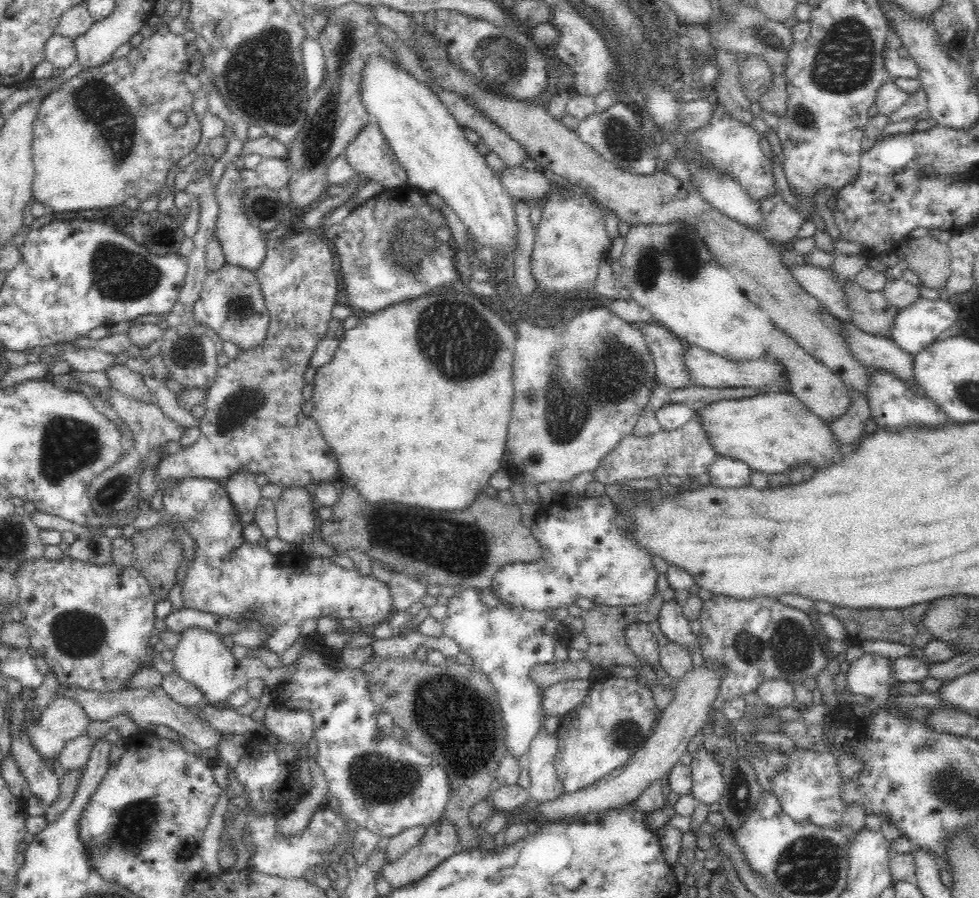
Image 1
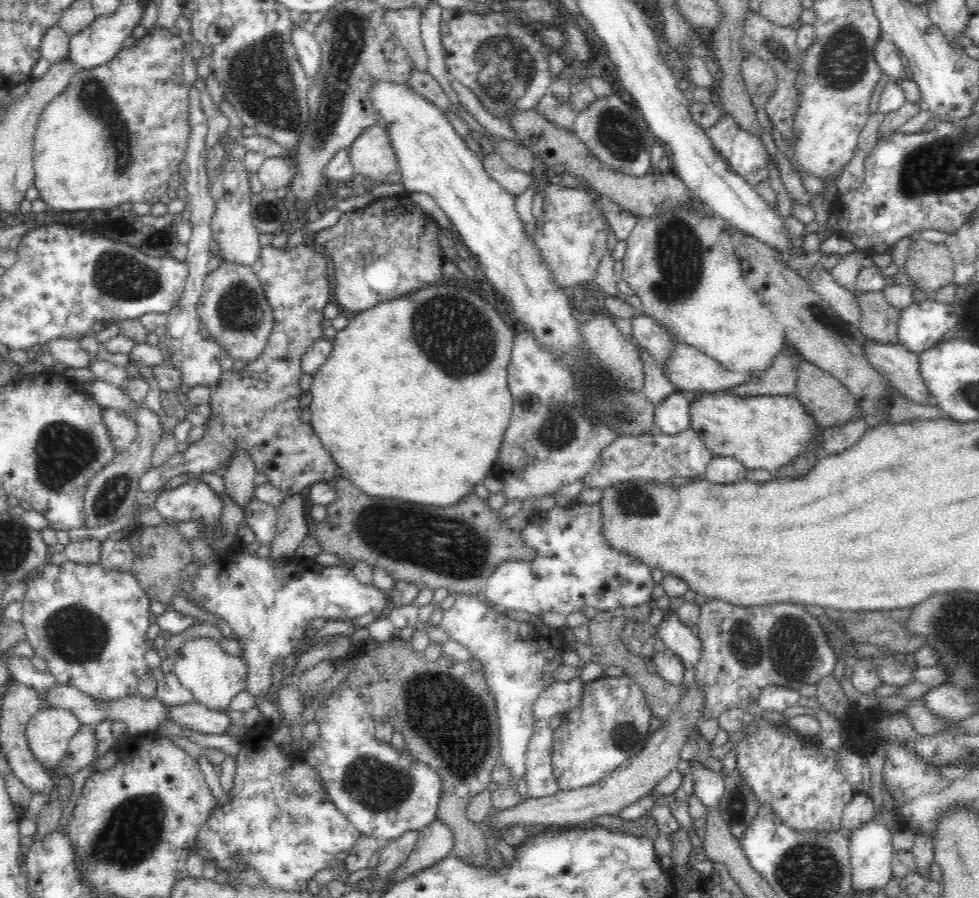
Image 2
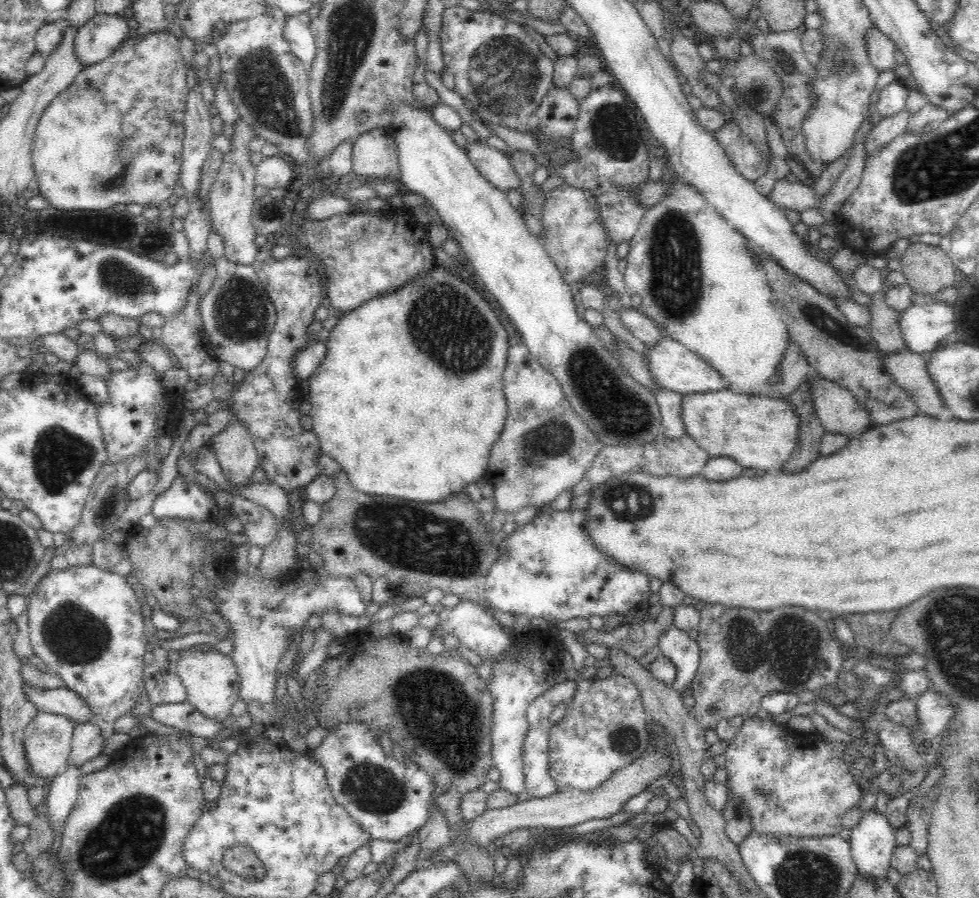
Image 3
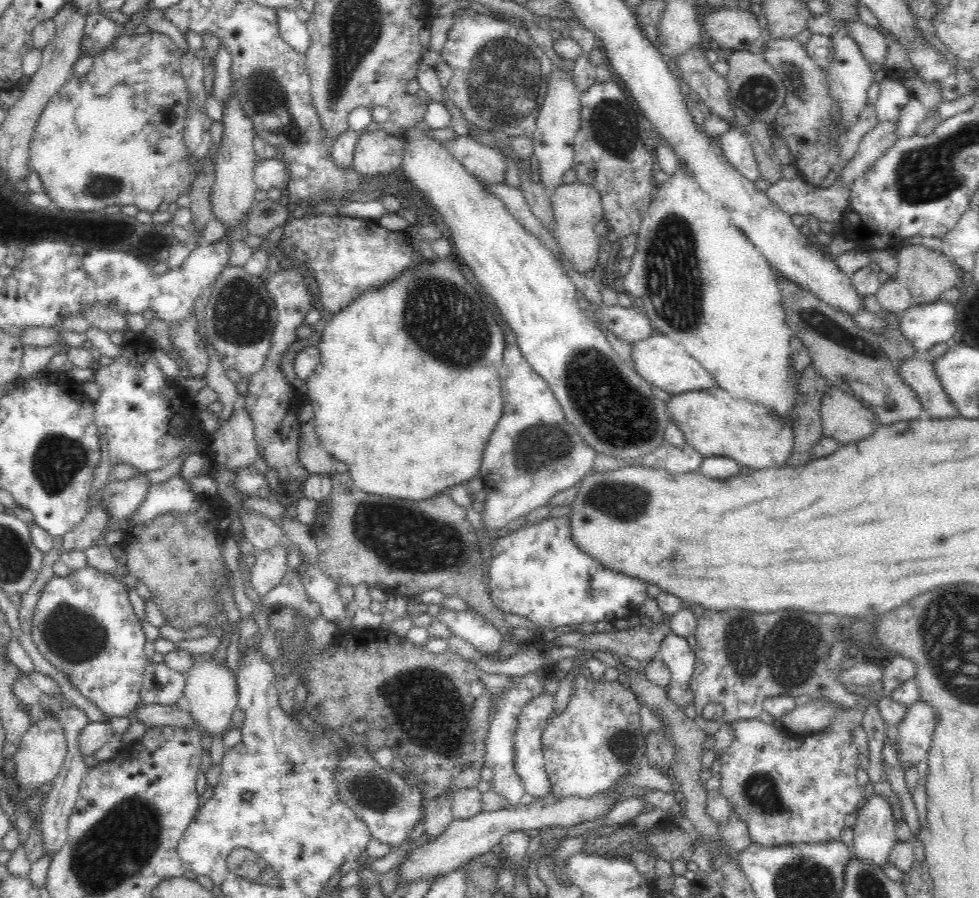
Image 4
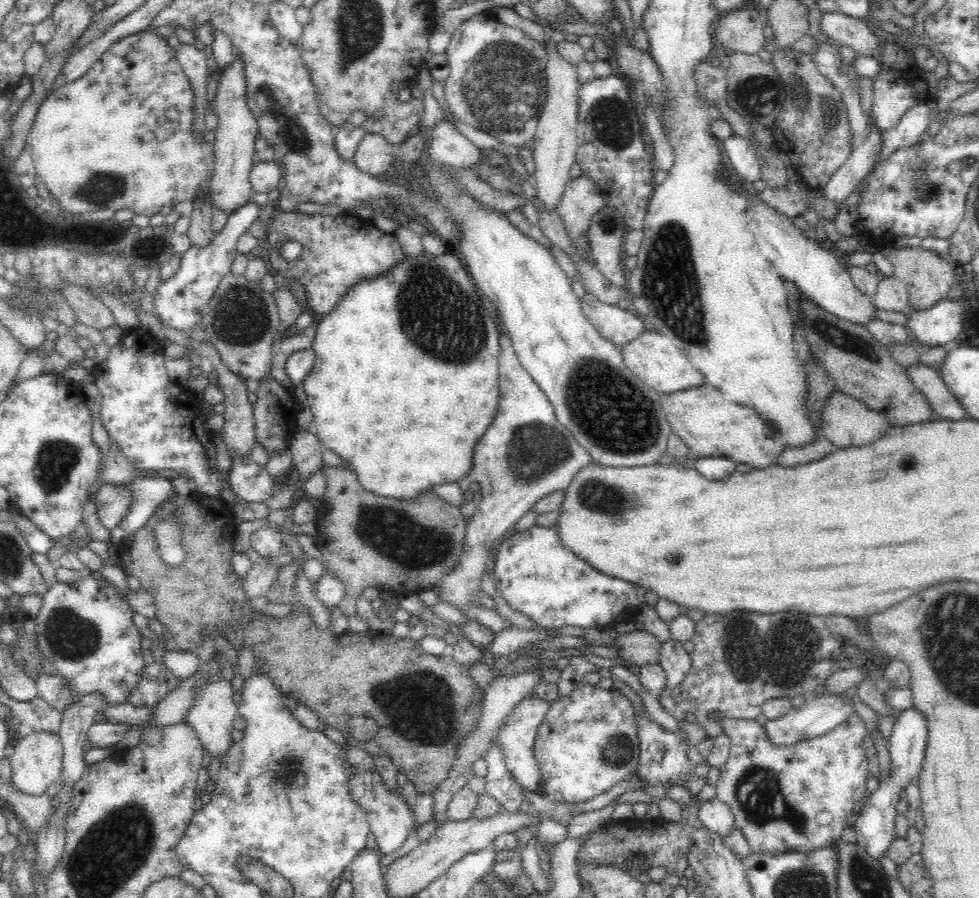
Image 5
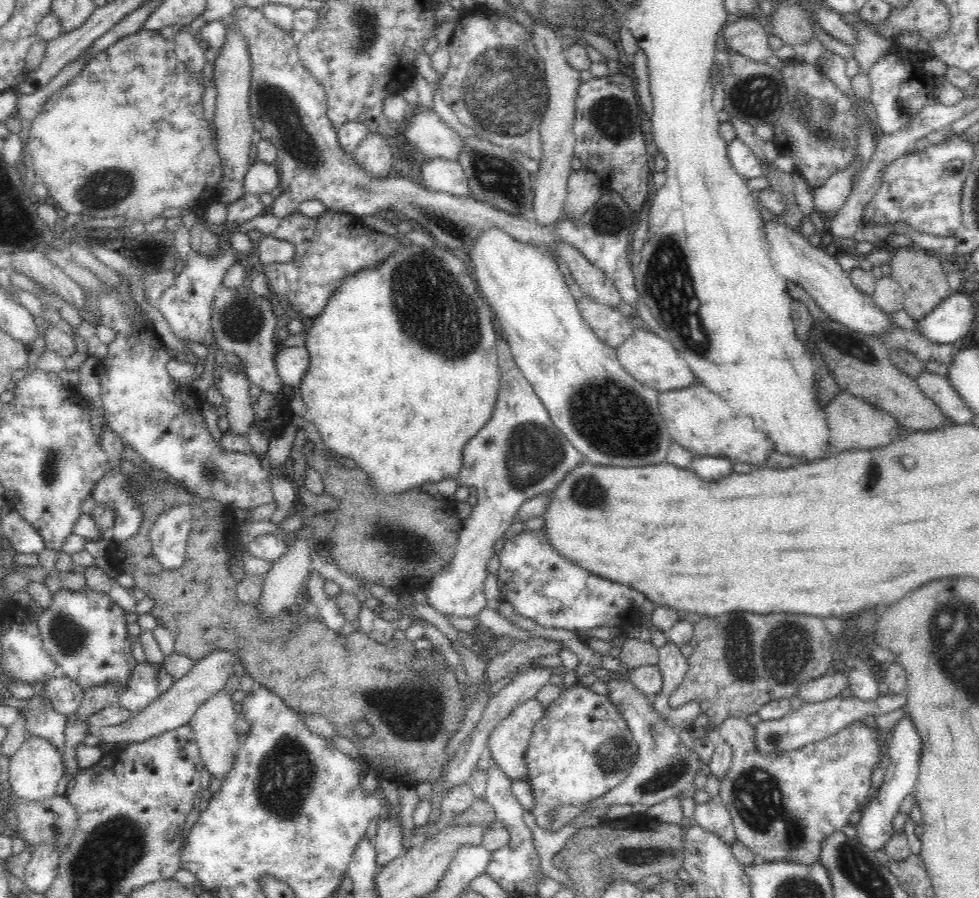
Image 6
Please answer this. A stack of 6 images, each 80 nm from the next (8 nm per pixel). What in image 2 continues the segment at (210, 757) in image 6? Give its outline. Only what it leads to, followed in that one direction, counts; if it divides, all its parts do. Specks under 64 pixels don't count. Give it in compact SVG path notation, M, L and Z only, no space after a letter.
M208 638L188 640L188 642L181 645L174 658L172 658L174 661L172 671L179 678L182 686L192 692L194 702L212 711L227 712L230 710L231 700L245 690L246 665L244 665L244 661L240 657L223 652L218 644L219 642L216 642L216 640Z

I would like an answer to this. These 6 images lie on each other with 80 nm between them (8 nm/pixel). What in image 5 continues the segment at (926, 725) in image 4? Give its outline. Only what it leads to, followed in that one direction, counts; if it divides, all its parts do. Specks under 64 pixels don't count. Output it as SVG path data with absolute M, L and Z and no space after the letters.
M910 708L895 717L893 730L888 738L890 769L887 774L881 774L879 786L874 792L869 792L867 801L862 807L853 829L856 831L857 842L868 854L880 858L885 854L890 844L895 840L895 820L898 812L897 804L905 799L905 788L918 777L926 748L926 719L920 711Z

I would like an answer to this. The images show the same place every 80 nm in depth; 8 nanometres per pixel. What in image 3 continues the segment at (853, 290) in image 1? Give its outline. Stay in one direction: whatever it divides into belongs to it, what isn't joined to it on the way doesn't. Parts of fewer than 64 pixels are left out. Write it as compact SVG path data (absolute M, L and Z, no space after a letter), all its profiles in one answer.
M882 291L870 296L871 323L866 329L881 352L890 356L908 348L899 325L901 311L888 307L882 296Z

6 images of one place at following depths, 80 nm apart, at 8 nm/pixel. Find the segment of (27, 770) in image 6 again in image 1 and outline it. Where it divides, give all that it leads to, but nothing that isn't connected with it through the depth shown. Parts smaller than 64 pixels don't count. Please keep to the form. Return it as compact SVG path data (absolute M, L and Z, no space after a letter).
M54 698L44 712L36 714L36 723L32 728L28 728L27 736L38 754L46 762L54 764L63 746L66 746L70 739L84 734L88 723L86 713L72 698Z

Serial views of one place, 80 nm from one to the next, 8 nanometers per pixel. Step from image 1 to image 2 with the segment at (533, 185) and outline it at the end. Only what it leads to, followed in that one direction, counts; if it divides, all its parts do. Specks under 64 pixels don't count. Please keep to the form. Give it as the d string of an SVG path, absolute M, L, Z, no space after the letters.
M495 151L486 156L480 152L478 156L481 156L480 161L482 161L482 165L484 165L486 174L490 175L496 183L513 196L520 194L520 192L524 192L524 190L532 184L532 180L534 180L534 174L513 169Z

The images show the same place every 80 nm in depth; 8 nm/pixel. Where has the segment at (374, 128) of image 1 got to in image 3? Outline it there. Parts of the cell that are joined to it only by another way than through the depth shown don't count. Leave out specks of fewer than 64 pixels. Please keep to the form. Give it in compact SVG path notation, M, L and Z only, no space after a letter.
M375 128L354 141L352 170L367 182L386 176L401 178L398 147L392 131Z

